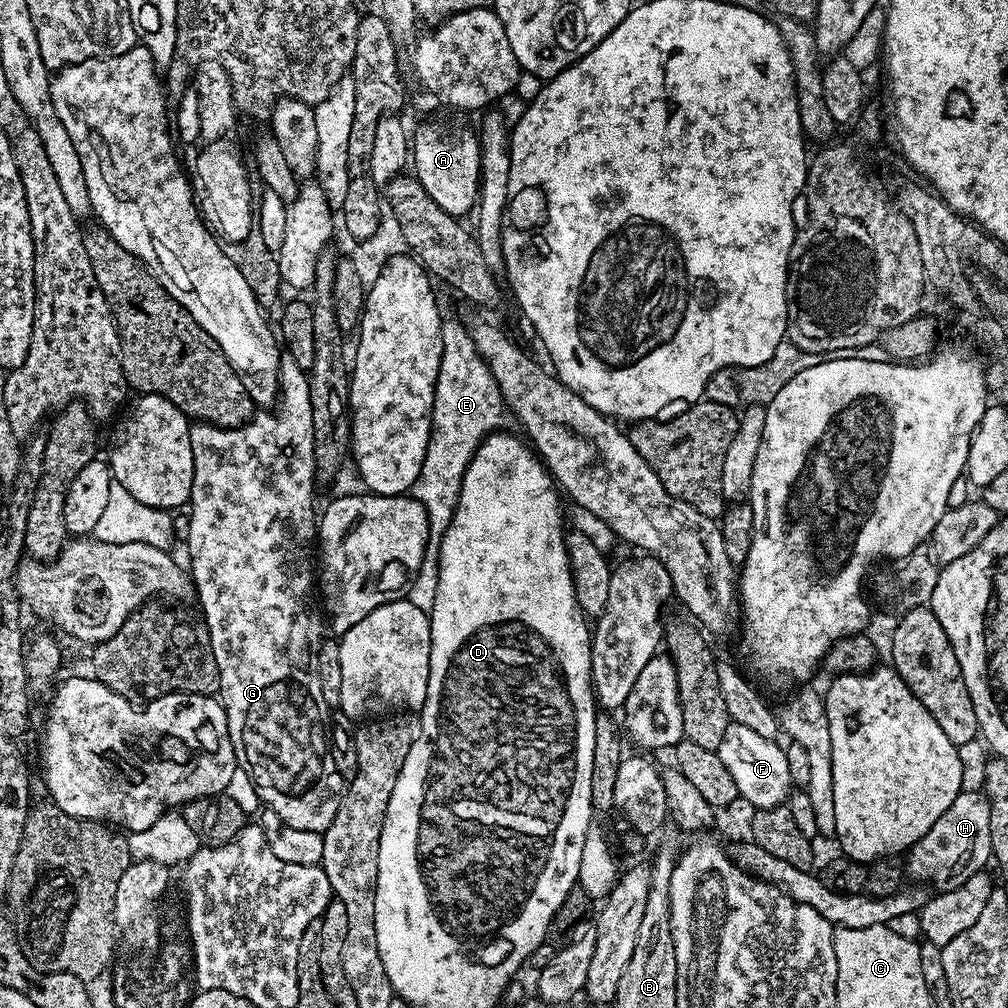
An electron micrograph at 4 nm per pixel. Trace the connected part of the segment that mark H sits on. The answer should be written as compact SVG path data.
M961 791L950 802L946 814L906 853L906 872L916 882L943 890L957 888L971 875L985 871L993 859L990 842L990 802L983 791Z

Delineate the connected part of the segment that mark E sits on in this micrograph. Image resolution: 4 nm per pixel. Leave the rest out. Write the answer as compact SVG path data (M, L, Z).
M445 319L440 325L440 333L442 334L442 358L440 359L440 373L436 379L436 389L434 390L434 402L436 404L432 407L432 433L430 434L430 442L426 446L426 458L422 458L422 470L418 470L418 478L410 489L412 499L419 502L426 510L428 551L424 553L424 564L420 567L420 571L416 573L406 589L406 599L414 606L418 606L418 610L427 613L432 611L434 594L438 590L437 553L440 551L440 540L444 537L444 531L450 526L452 515L456 513L456 503L466 466L472 461L476 447L484 442L485 436L507 429L508 423L513 423L514 420L498 390L498 382L494 382L494 374L490 374L486 362L480 357L474 346L471 331L467 327L464 329L464 324L460 320Z

